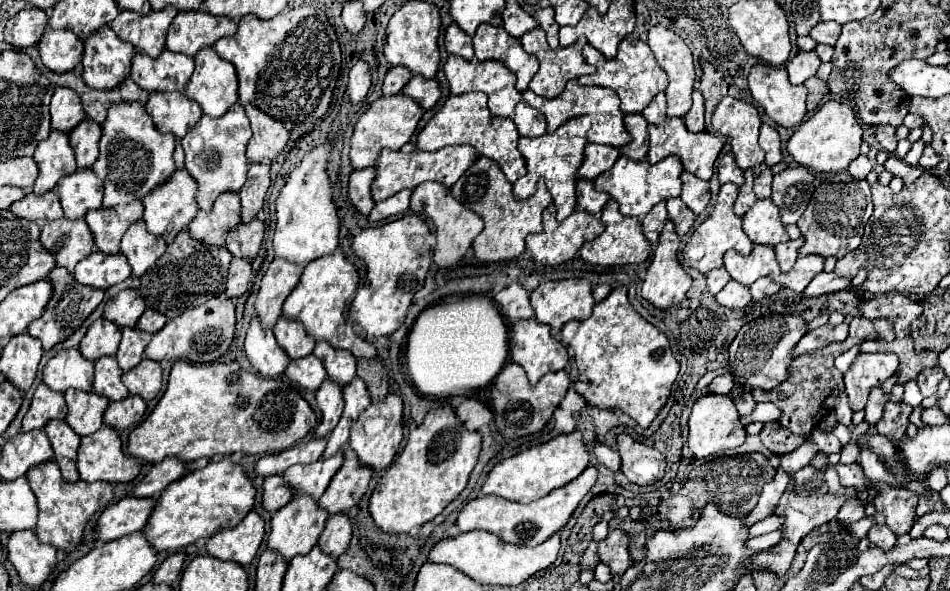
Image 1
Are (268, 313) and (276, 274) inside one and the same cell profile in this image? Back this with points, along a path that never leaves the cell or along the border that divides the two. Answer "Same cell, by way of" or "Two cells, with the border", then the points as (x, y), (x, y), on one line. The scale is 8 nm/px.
Same cell, by way of (283, 294)

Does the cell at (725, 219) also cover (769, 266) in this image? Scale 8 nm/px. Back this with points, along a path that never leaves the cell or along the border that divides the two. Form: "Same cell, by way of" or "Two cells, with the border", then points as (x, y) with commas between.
Two cells, with the border (723, 266), (723, 257), (727, 251), (735, 250), (743, 257), (748, 257), (748, 254), (751, 254), (753, 245)

